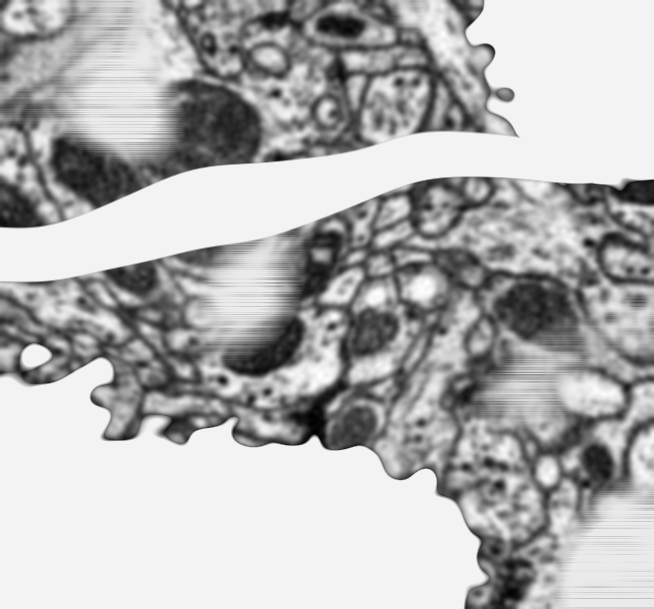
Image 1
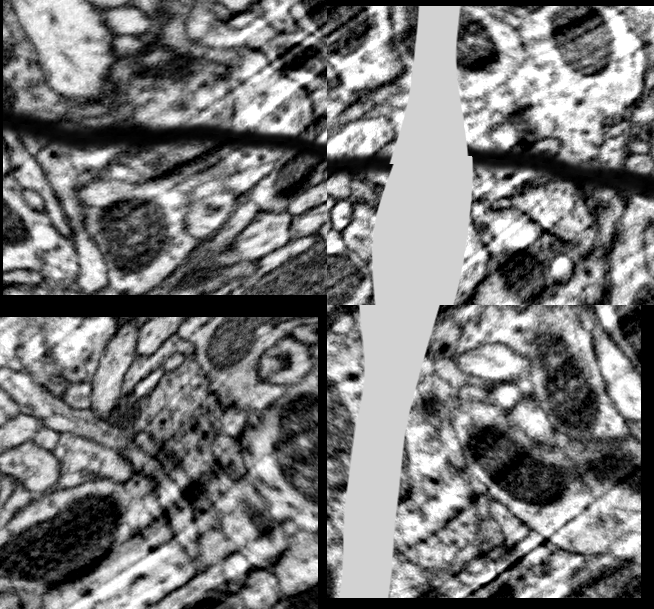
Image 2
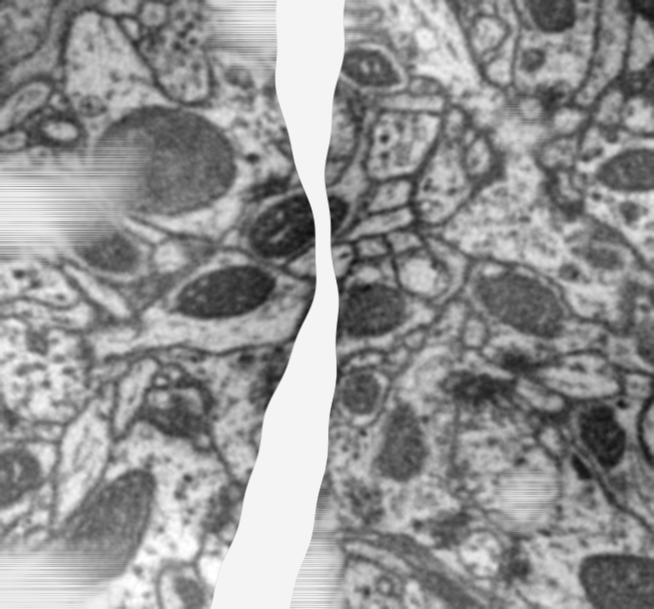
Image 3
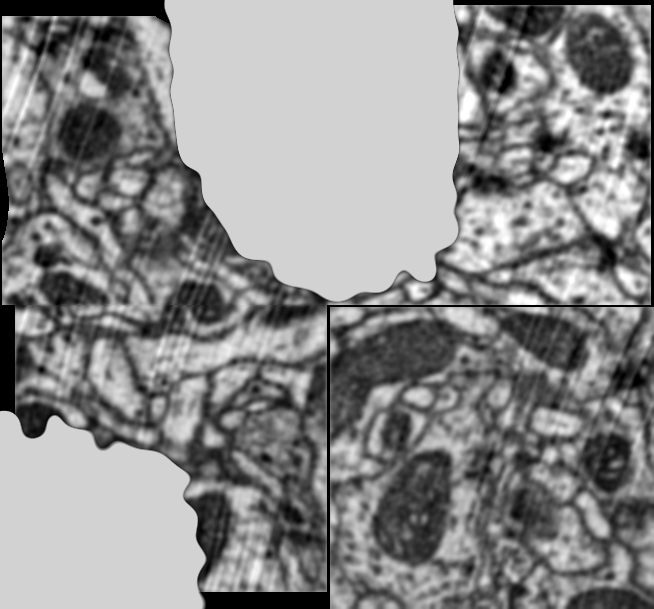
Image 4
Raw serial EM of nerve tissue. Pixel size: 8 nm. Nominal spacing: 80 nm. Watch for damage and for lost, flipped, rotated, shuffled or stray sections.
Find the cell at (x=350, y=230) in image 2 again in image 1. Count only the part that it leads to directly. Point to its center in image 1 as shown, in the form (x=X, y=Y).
(x=427, y=287)

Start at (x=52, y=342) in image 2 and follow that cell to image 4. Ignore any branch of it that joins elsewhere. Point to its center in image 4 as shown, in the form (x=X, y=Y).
(x=292, y=326)

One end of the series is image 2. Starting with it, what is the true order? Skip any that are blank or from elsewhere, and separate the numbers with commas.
2, 4, 3, 1

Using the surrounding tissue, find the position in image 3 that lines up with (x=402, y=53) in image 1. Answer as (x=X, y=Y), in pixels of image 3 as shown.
(x=419, y=99)

